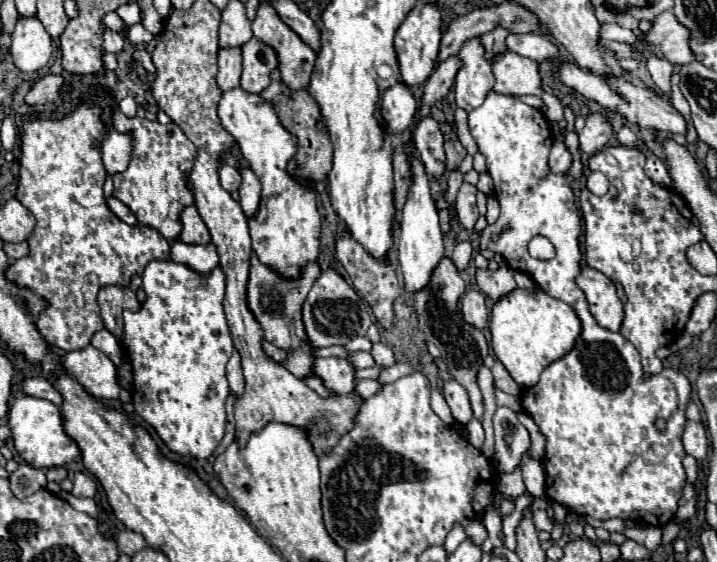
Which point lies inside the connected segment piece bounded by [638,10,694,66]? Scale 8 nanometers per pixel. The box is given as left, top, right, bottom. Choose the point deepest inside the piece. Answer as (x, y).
(666, 39)

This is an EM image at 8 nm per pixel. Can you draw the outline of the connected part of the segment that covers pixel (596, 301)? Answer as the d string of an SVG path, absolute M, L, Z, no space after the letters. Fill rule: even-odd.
M584 268L580 276L576 278L576 284L582 288L582 292L588 298L590 312L596 318L596 322L612 332L620 332L624 310L622 302L616 296L616 288L608 276L594 268Z

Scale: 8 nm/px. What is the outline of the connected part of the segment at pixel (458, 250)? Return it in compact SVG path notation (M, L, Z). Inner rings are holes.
M460 242L460 244L456 244L454 254L452 254L452 262L454 262L454 266L456 266L458 272L466 270L470 258L472 258L472 246L470 246L470 242Z

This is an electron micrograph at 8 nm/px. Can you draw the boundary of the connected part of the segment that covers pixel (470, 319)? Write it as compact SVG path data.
M470 290L462 296L460 300L462 304L462 316L468 324L472 324L474 328L482 330L488 322L488 308L486 308L486 302L484 302L484 296L482 292L476 292L476 290Z

